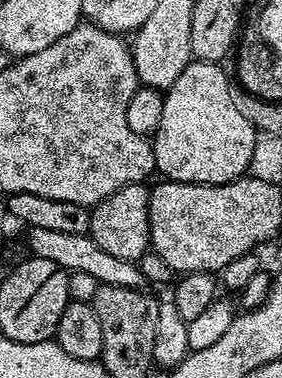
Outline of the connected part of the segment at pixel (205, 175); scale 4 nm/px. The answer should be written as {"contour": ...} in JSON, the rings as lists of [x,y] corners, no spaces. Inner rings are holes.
{"contour":[[[192,61],[162,96],[163,112],[159,115],[153,146],[155,171],[163,174],[160,176],[164,180],[172,183],[231,183],[248,170],[257,130],[245,117],[241,117],[229,97],[229,87],[233,83],[221,68],[219,63]]]}

